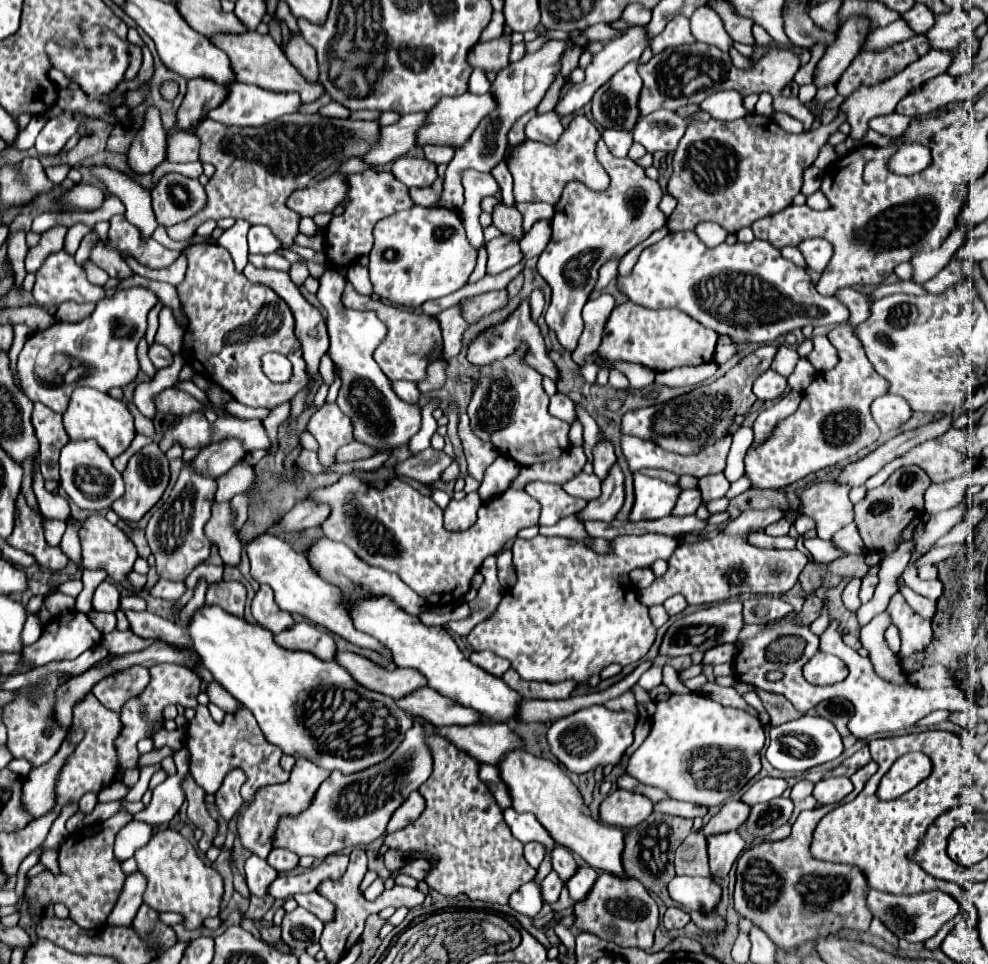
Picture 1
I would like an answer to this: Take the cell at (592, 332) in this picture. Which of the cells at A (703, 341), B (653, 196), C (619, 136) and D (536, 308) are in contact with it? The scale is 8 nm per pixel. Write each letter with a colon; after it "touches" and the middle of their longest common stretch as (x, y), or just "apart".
A: touches (603, 328)
B: touches (583, 324)
C: apart
D: apart

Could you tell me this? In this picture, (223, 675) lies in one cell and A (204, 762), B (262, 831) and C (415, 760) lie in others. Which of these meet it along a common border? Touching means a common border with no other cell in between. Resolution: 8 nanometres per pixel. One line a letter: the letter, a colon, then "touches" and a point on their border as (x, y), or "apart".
A: touches (261, 729)
B: touches (314, 763)
C: touches (380, 761)

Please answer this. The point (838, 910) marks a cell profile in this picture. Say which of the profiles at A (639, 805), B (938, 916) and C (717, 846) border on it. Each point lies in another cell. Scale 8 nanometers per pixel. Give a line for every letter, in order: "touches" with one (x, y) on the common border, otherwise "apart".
A: apart
B: touches (866, 903)
C: touches (740, 855)

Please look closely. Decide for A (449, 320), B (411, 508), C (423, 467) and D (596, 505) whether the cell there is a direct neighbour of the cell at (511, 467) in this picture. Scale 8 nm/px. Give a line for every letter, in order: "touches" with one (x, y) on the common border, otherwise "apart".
A: apart
B: touches (496, 495)
C: apart
D: apart

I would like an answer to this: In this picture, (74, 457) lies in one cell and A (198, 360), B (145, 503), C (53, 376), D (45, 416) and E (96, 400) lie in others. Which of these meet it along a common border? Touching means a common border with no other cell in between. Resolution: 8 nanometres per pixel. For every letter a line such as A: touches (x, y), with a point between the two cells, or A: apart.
A: apart
B: touches (123, 492)
C: apart
D: touches (58, 460)
E: touches (97, 443)

